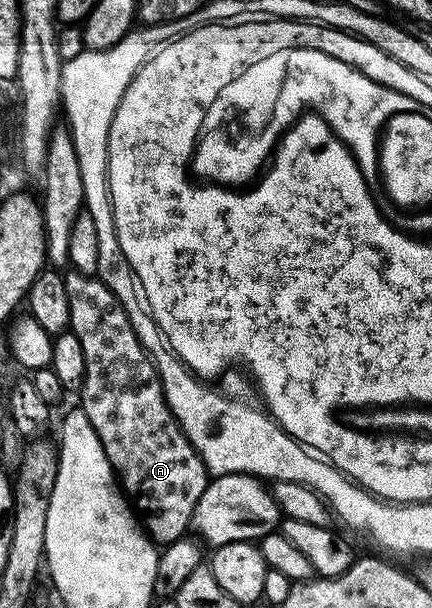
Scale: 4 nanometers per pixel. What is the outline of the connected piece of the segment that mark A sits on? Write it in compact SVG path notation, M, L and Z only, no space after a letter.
M70 269L64 275L64 280L67 290L67 303L70 309L68 329L75 336L75 340L79 340L79 344L83 347L83 360L85 361L83 384L79 391L79 397L81 397L79 408L83 412L87 412L87 420L91 420L91 428L95 428L95 436L99 436L99 444L103 444L103 452L107 452L107 460L111 464L113 473L117 476L118 483L123 487L124 493L131 499L132 505L140 511L139 521L145 533L158 547L170 546L175 540L186 537L193 521L195 504L199 504L199 496L203 496L207 484L211 481L211 475L205 469L201 457L197 455L197 450L189 443L187 436L181 430L181 426L175 420L175 416L169 410L155 364L150 360L143 344L139 344L139 336L135 336L135 328L131 328L131 320L127 320L127 312L123 312L123 304L119 304L115 292L111 292L111 288L107 288L107 284L103 284L100 278L92 274L80 274L78 270L74 269Z

